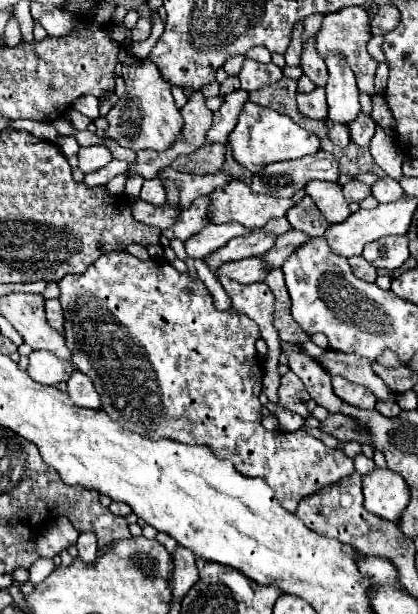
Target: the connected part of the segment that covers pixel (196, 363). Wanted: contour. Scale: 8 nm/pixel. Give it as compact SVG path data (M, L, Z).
M113 251L107 253L105 257L97 259L85 273L81 275L65 275L59 281L61 287L61 307L65 311L65 337L67 337L67 345L73 351L73 363L77 365L77 369L85 375L91 377L97 393L101 395L101 409L109 413L109 417L113 421L117 421L123 429L129 429L133 433L145 435L149 439L161 439L161 437L169 437L169 439L177 439L181 443L195 443L195 445L207 445L215 457L223 457L233 461L235 469L241 475L247 477L261 477L269 483L269 487L275 491L275 495L279 497L281 505L287 511L295 511L299 501L311 493L315 493L317 489L329 485L329 483L337 483L349 475L353 475L355 467L353 467L353 459L349 459L341 449L329 449L325 447L319 439L311 437L307 431L299 429L297 433L269 433L263 429L261 425L261 401L259 401L259 393L261 393L261 379L263 379L263 365L257 357L255 351L255 341L259 339L259 329L257 325L249 319L243 317L239 313L229 311L219 311L213 305L213 299L209 295L209 291L205 289L205 285L201 281L193 281L189 277L189 273L179 273L173 265L165 263L165 261L155 261L155 259L147 259L141 261L137 257L133 257L127 251Z

